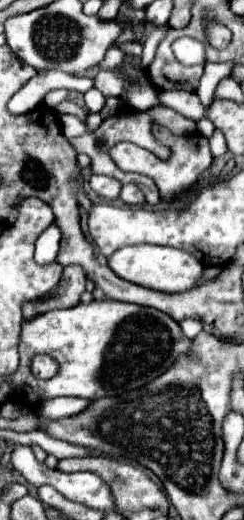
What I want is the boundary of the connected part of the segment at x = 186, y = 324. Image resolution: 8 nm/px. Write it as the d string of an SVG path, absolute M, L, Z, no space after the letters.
M183 320L183 322L181 322L183 334L185 334L187 338L191 338L191 340L201 332L201 328L203 328L203 324L201 324L199 320Z

